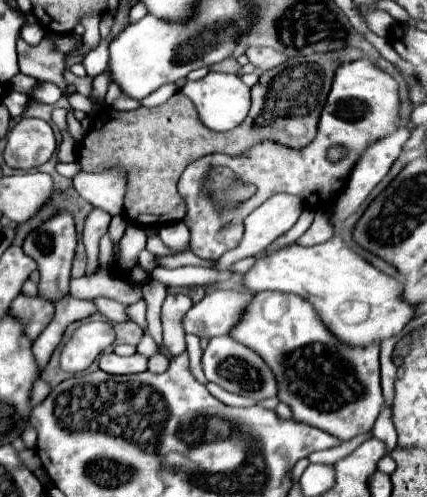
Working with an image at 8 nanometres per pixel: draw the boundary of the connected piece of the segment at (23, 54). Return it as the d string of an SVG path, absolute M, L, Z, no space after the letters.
M22 38L16 42L18 46L18 66L20 72L36 78L58 84L66 94L66 82L62 78L64 66L64 54L56 52L52 48L52 38L44 38L38 46L28 46Z

